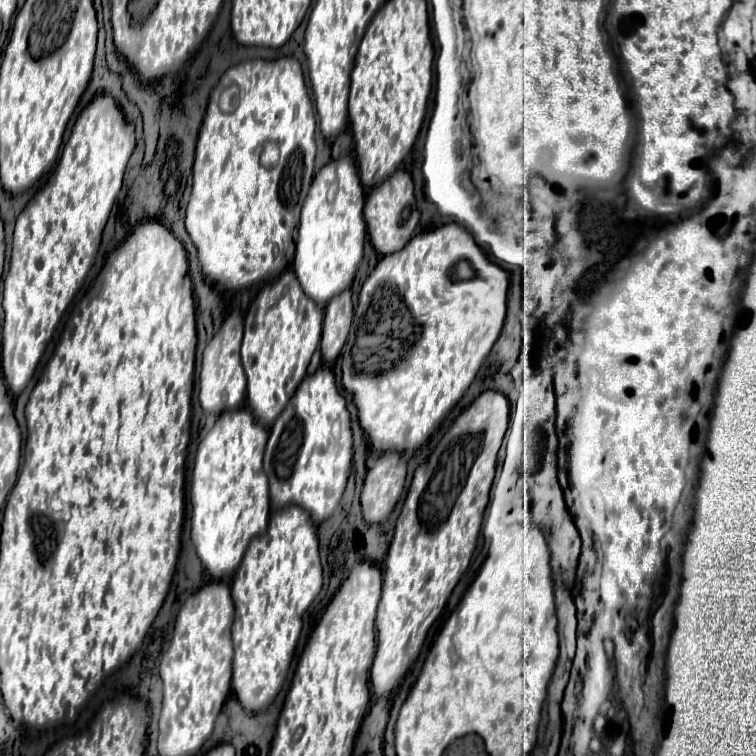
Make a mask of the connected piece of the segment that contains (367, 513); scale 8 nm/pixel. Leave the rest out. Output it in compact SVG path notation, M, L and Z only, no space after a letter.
M381 454L369 464L365 486L361 492L365 522L379 524L389 518L403 494L405 478L407 466L401 454Z

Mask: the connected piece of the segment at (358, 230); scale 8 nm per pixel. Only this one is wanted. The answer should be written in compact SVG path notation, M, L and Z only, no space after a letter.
M349 155L343 156L341 160L331 160L327 166L323 166L311 184L301 210L293 268L303 286L303 292L313 298L319 308L325 308L327 300L351 288L353 284L357 268L363 260L363 246L367 236L363 204L365 193L358 168Z

